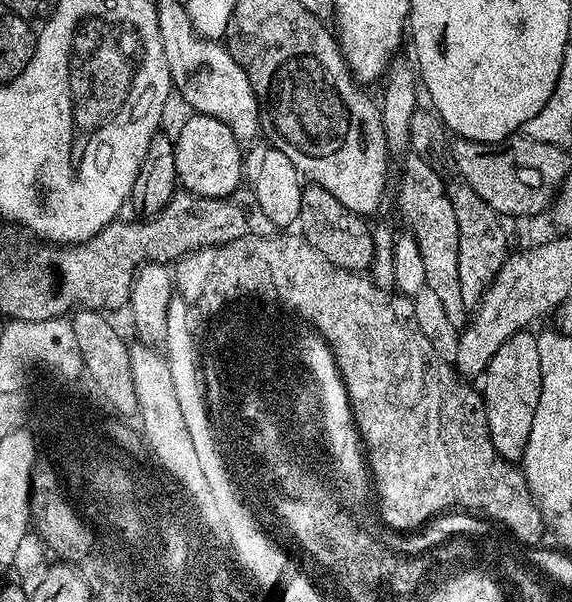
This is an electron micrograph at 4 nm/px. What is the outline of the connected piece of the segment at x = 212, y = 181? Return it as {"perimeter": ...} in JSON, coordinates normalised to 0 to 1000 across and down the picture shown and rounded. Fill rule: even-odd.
{"perimeter":[[[334,188],[330,194],[304,229],[313,311],[346,327],[397,329],[425,307],[425,244],[416,239],[399,206],[346,188]]]}

